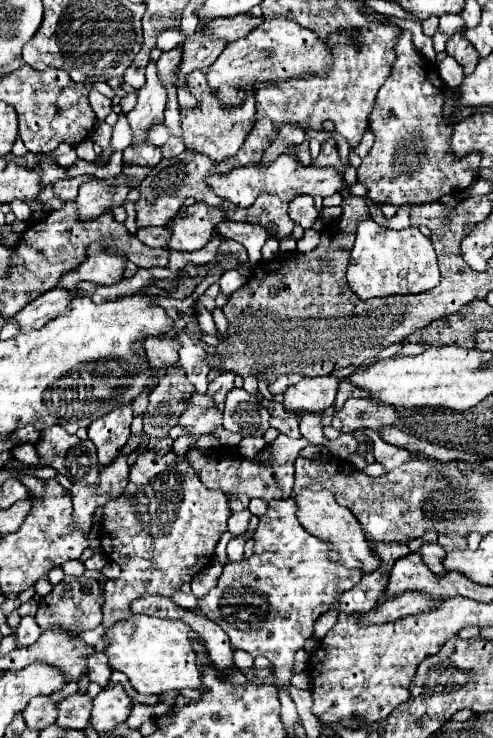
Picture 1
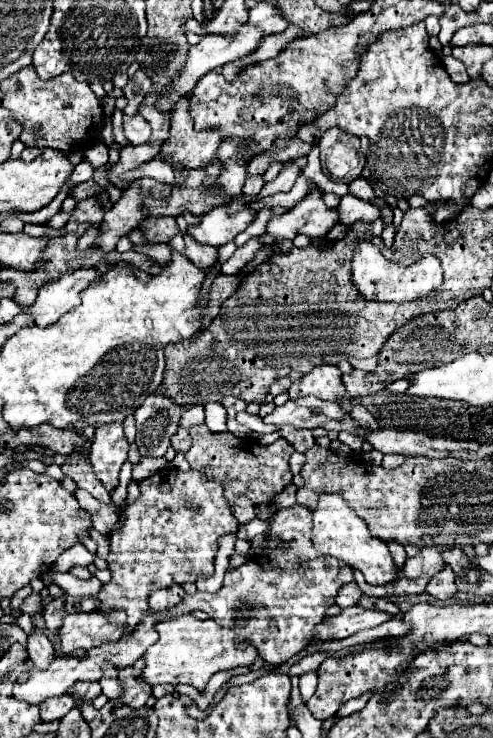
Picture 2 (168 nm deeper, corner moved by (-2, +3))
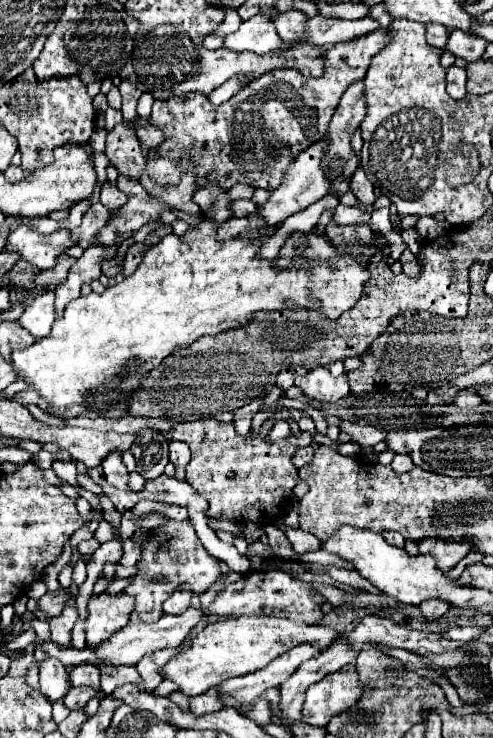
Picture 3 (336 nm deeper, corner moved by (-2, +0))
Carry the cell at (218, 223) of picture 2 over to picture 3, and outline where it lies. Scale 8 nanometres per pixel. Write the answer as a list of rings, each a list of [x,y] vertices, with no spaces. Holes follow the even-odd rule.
[[[325,136],[323,140],[319,140],[317,144],[313,144],[311,148],[307,148],[305,152],[299,154],[299,158],[291,164],[291,168],[287,170],[287,176],[283,176],[283,184],[271,192],[271,198],[265,206],[259,206],[257,212],[265,218],[267,224],[271,226],[277,226],[281,224],[285,218],[309,208],[311,204],[315,204],[317,200],[321,200],[323,196],[329,194],[329,188],[331,188],[331,178],[329,174],[321,168],[321,160],[323,156],[327,154],[327,148],[329,148],[329,138]]]

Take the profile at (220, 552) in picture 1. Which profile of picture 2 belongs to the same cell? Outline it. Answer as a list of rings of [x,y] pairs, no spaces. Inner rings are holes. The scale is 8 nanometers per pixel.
[[[255,518],[247,524],[240,525],[236,532],[236,537],[238,539],[251,540],[256,535],[263,535],[267,531],[267,523],[269,521],[261,521],[261,519]]]

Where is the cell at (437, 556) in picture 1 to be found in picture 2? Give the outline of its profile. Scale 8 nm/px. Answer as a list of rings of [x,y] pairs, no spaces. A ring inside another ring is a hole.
[[[445,565],[427,585],[427,593],[431,593],[433,597],[441,599],[441,601],[447,601],[451,599],[455,593],[457,593],[457,587],[455,587],[455,575],[451,571],[449,565]]]

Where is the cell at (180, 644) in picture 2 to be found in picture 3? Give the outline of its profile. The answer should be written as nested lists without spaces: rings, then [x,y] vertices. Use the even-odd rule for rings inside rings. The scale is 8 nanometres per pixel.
[[[237,616],[207,624],[205,630],[193,638],[193,646],[189,650],[179,648],[179,654],[169,660],[161,676],[173,680],[183,694],[199,696],[227,678],[245,676],[265,668],[271,660],[299,644],[311,644],[317,650],[325,650],[339,638],[343,638],[343,634],[321,624],[303,624],[275,616]]]

